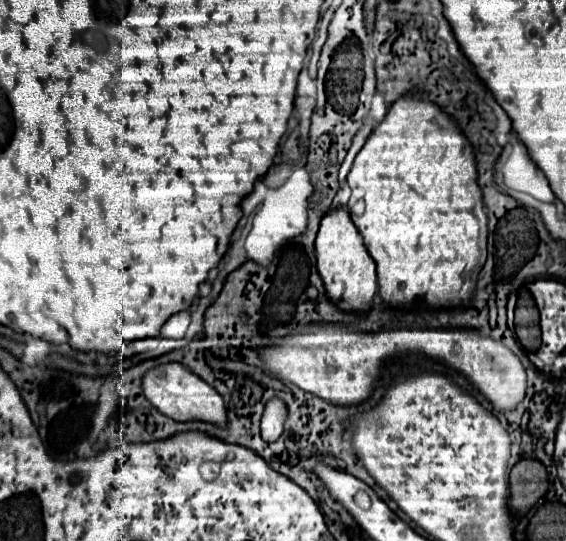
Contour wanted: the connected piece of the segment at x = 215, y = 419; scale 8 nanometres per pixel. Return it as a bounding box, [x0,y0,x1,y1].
[142,361,226,425]

